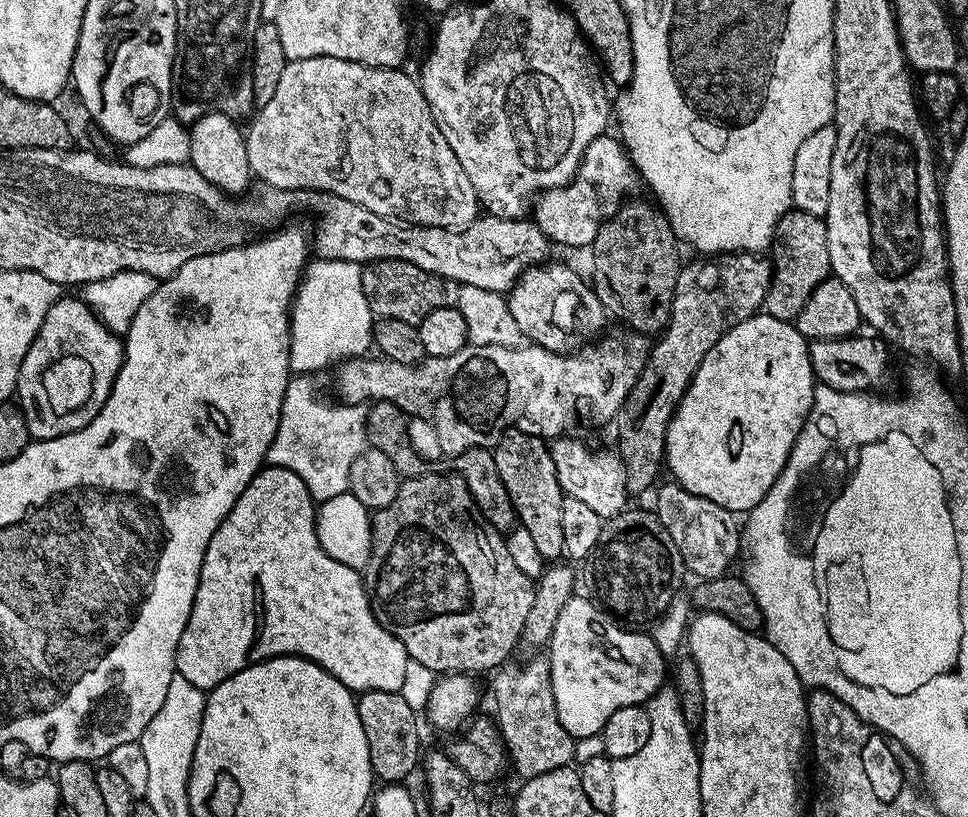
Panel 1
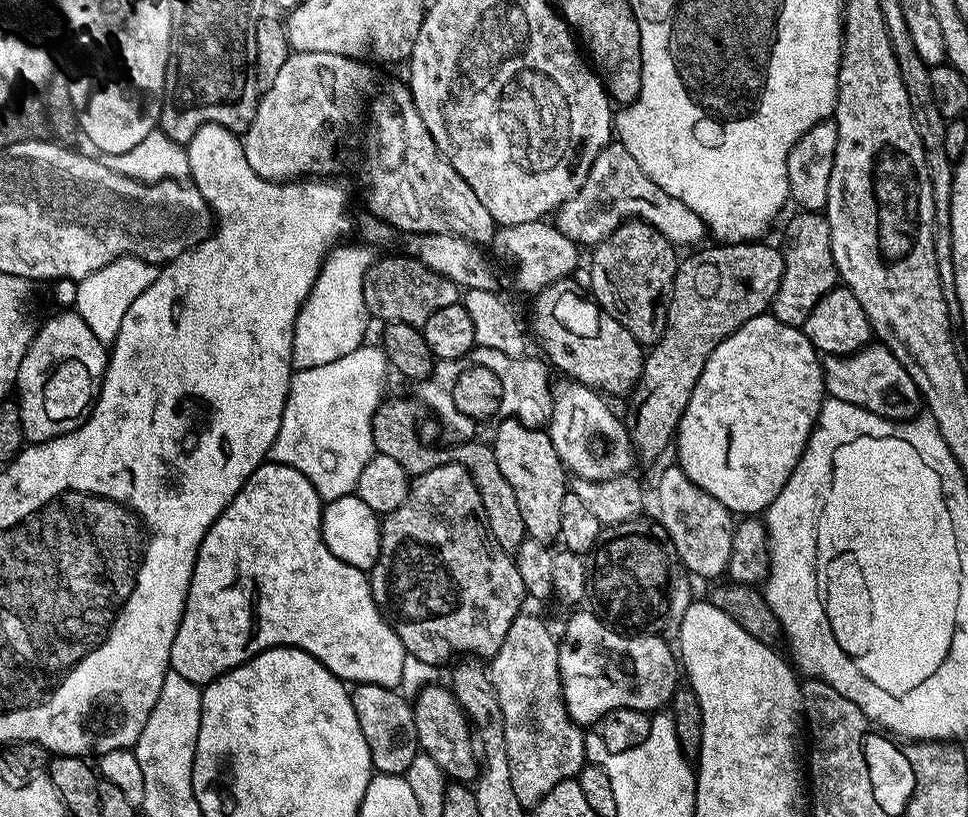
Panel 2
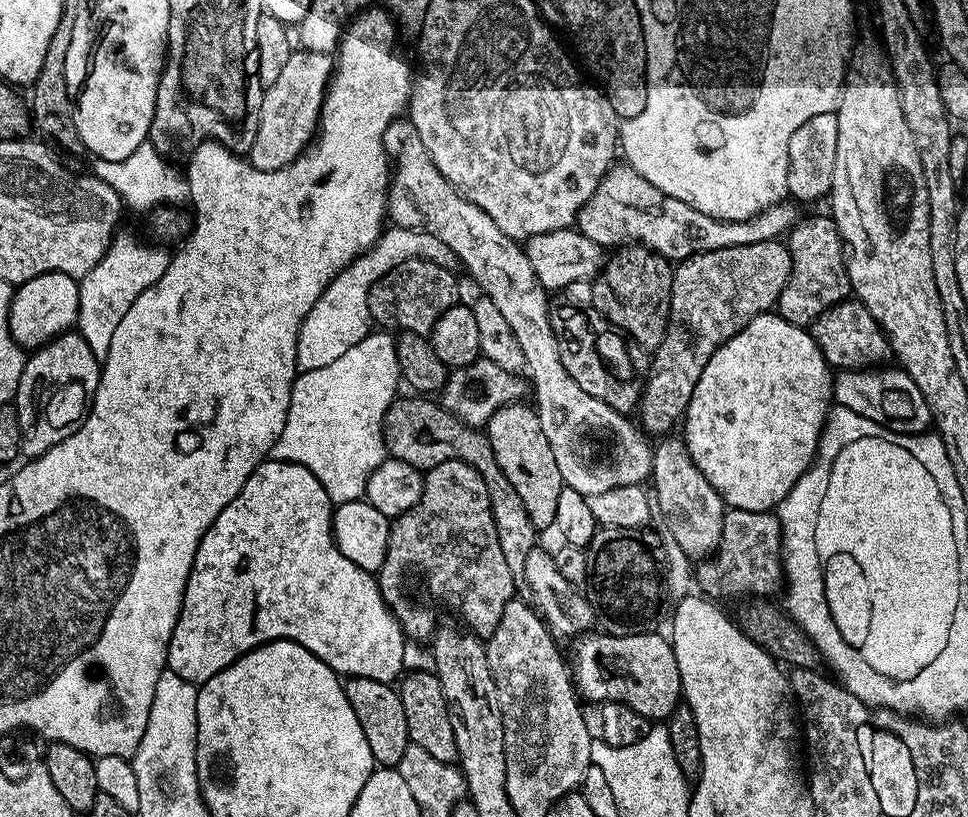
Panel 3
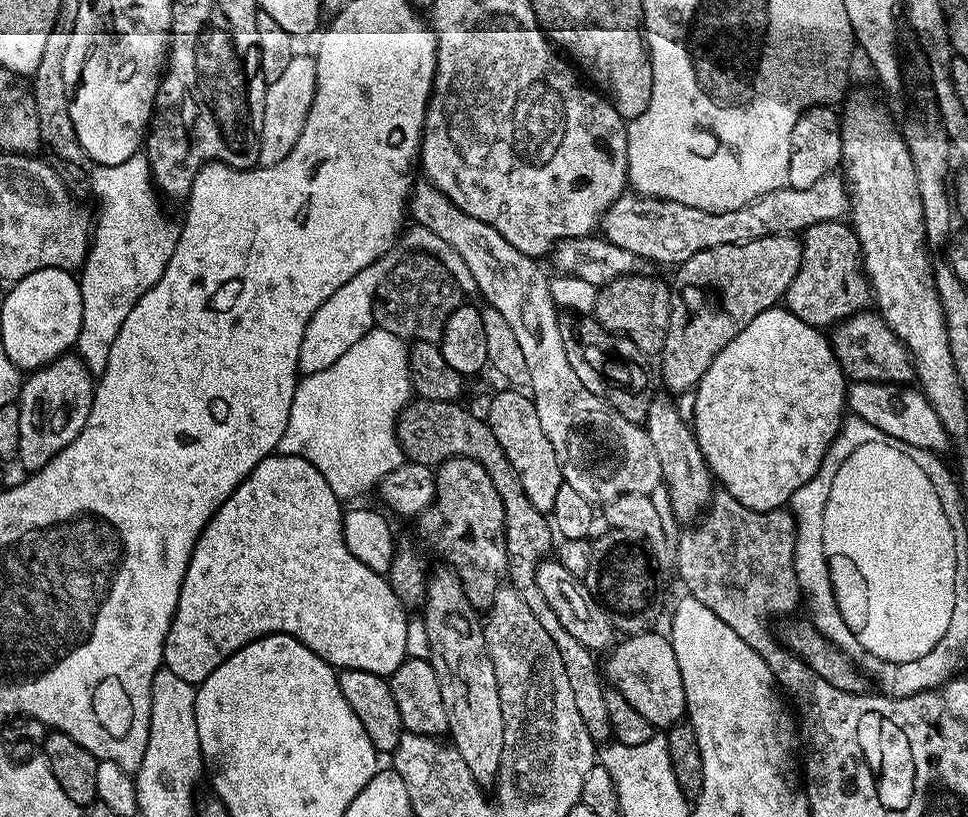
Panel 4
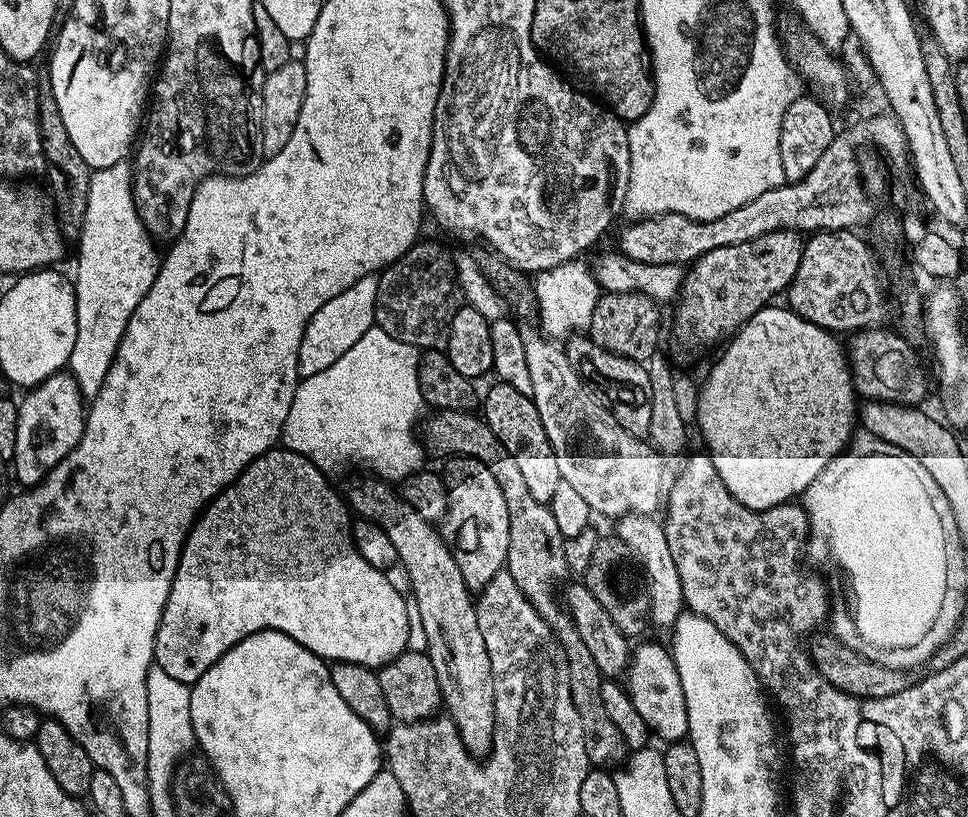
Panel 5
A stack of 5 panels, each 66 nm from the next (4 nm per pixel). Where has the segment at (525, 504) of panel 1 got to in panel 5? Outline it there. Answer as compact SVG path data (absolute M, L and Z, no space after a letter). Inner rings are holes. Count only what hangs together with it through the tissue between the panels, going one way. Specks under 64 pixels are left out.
M493 383L493 388L482 396L482 415L484 420L498 434L498 442L514 454L514 462L518 462L526 486L533 498L548 505L554 498L554 490L560 481L558 458L554 454L554 446L550 446L550 438L546 438L546 426L542 426L542 418L538 414L538 406L531 396L522 394L522 390L514 390L514 386Z

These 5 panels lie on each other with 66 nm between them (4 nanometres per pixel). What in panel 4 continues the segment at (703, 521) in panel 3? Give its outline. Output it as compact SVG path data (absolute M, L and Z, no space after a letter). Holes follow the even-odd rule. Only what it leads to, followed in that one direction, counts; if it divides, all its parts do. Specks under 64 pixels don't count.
M661 392L653 395L650 410L644 426L650 434L650 442L658 453L659 464L662 466L662 480L664 488L668 490L668 507L672 511L677 523L693 523L707 507L714 487L714 480L709 471L693 427L682 418L672 399L667 393Z

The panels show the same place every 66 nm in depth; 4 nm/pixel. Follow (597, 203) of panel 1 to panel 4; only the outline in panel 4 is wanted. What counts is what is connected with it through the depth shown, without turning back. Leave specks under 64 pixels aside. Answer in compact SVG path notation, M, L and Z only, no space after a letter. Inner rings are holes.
M831 174L814 182L814 186L774 190L738 210L707 212L673 200L657 200L654 196L623 194L604 211L602 235L604 239L630 250L630 254L656 264L678 266L686 258L694 258L710 246L726 246L750 242L763 236L787 236L803 233L818 222L840 220L849 211L848 186L840 174Z

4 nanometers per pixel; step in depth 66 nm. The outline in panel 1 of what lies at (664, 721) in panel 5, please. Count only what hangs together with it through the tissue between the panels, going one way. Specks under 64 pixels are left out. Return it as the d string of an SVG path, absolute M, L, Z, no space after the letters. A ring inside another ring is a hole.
M573 594L558 614L546 655L550 666L550 682L554 686L554 706L558 706L558 722L562 722L569 734L580 742L587 736L599 737L614 710L635 704L647 705L648 699L666 684L666 657L660 653L658 646L654 646L651 635L647 631L625 626L595 599L587 600L580 594Z

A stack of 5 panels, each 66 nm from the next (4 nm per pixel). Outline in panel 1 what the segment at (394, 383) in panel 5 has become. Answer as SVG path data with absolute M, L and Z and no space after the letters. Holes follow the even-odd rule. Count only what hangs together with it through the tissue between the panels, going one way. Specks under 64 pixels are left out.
M290 382L282 398L278 430L274 434L274 442L270 442L266 457L271 467L285 468L298 474L298 478L306 482L306 490L310 490L316 502L348 491L350 466L354 466L354 458L358 458L358 454L369 447L366 434L367 407L364 404L332 400L320 396L320 388L316 384Z

